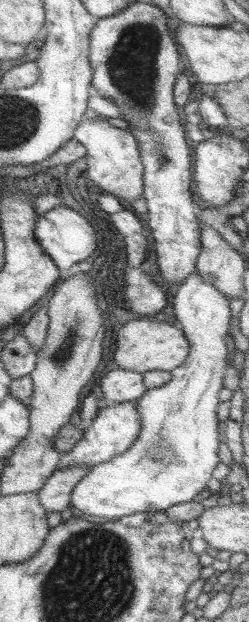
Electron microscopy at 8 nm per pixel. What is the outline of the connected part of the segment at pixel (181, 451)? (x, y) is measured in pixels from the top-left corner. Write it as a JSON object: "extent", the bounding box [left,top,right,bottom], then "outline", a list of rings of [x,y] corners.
{"extent":[70,272,231,521],"outline":[[[197,272],[189,274],[182,280],[175,298],[173,298],[173,318],[177,326],[185,334],[189,342],[187,359],[170,371],[170,380],[160,388],[146,390],[134,402],[138,413],[140,432],[131,447],[121,454],[115,455],[105,463],[97,464],[89,469],[79,483],[75,485],[70,497],[70,506],[79,510],[83,515],[96,521],[109,518],[114,521],[143,512],[167,511],[175,504],[193,501],[193,498],[207,486],[213,476],[215,466],[219,464],[217,458],[217,436],[221,424],[217,417],[217,407],[220,403],[220,391],[224,388],[223,379],[227,367],[227,345],[225,336],[229,334],[231,308],[229,298],[217,292],[209,282],[205,282]]]}

